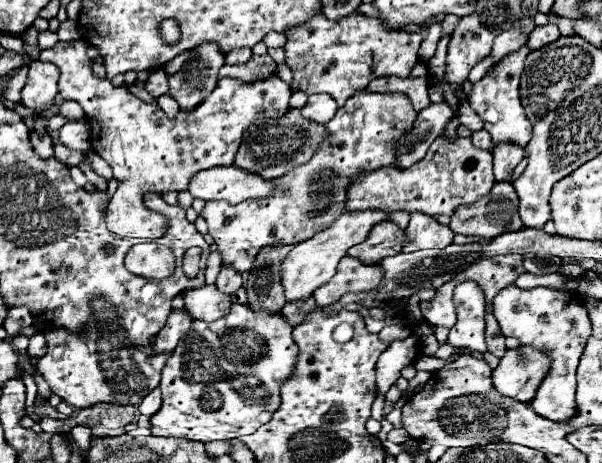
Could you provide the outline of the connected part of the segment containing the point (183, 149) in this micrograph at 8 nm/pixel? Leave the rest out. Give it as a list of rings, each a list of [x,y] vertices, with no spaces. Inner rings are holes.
[[[33,26],[25,30],[21,38],[39,50],[39,60],[57,64],[61,72],[61,98],[75,100],[85,110],[91,126],[91,148],[111,166],[119,182],[107,208],[107,228],[119,236],[150,240],[163,236],[168,222],[145,206],[145,192],[183,192],[197,172],[213,166],[231,166],[249,124],[279,118],[289,110],[291,88],[277,74],[257,82],[221,78],[217,88],[195,110],[179,112],[175,120],[167,122],[165,112],[157,104],[145,104],[133,96],[127,86],[117,88],[107,78],[95,76],[93,60],[87,58],[87,44],[83,40],[57,42],[55,48],[41,50]]]

